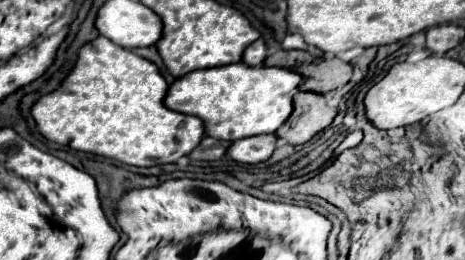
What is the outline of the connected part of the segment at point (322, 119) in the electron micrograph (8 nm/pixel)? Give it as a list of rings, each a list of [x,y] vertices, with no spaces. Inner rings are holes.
[[[298,91],[294,95],[294,111],[288,121],[276,131],[276,135],[292,145],[302,145],[310,141],[316,133],[326,129],[336,115],[338,109],[330,107],[324,95]]]

